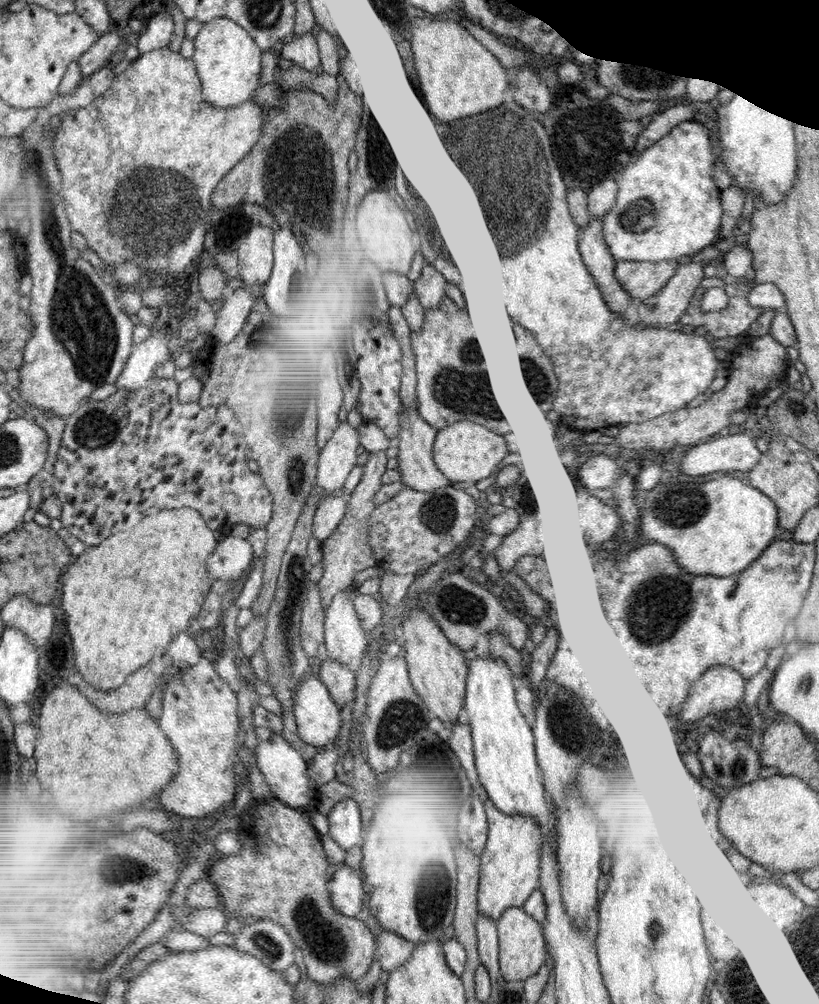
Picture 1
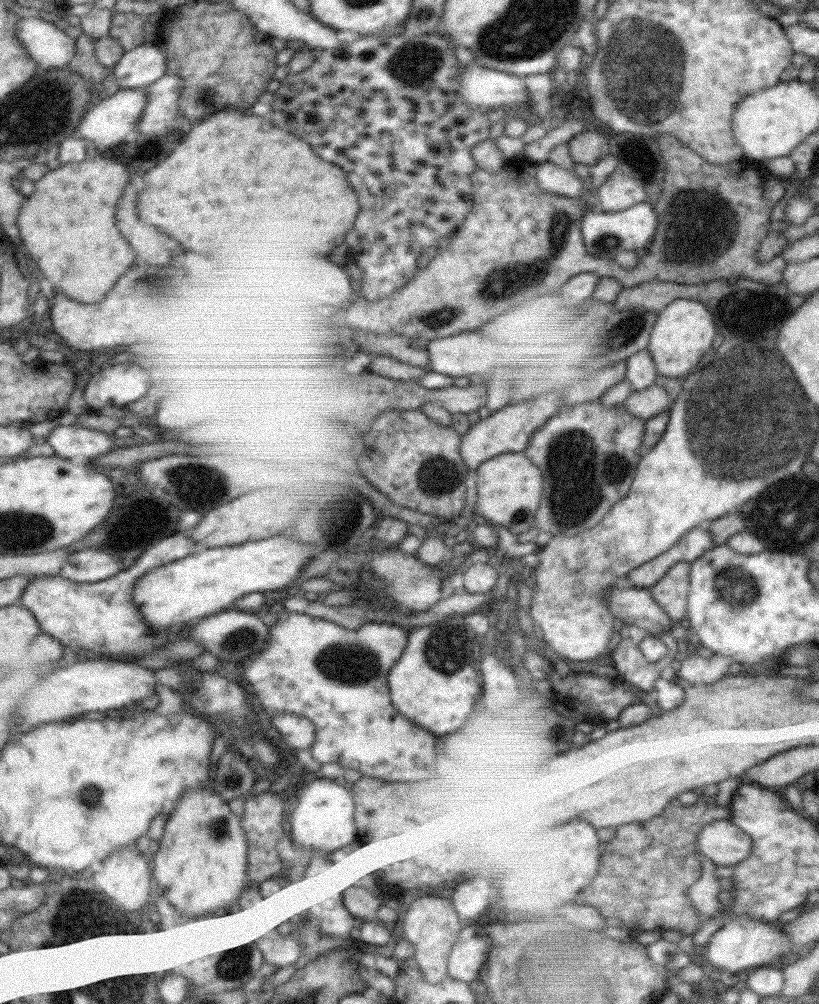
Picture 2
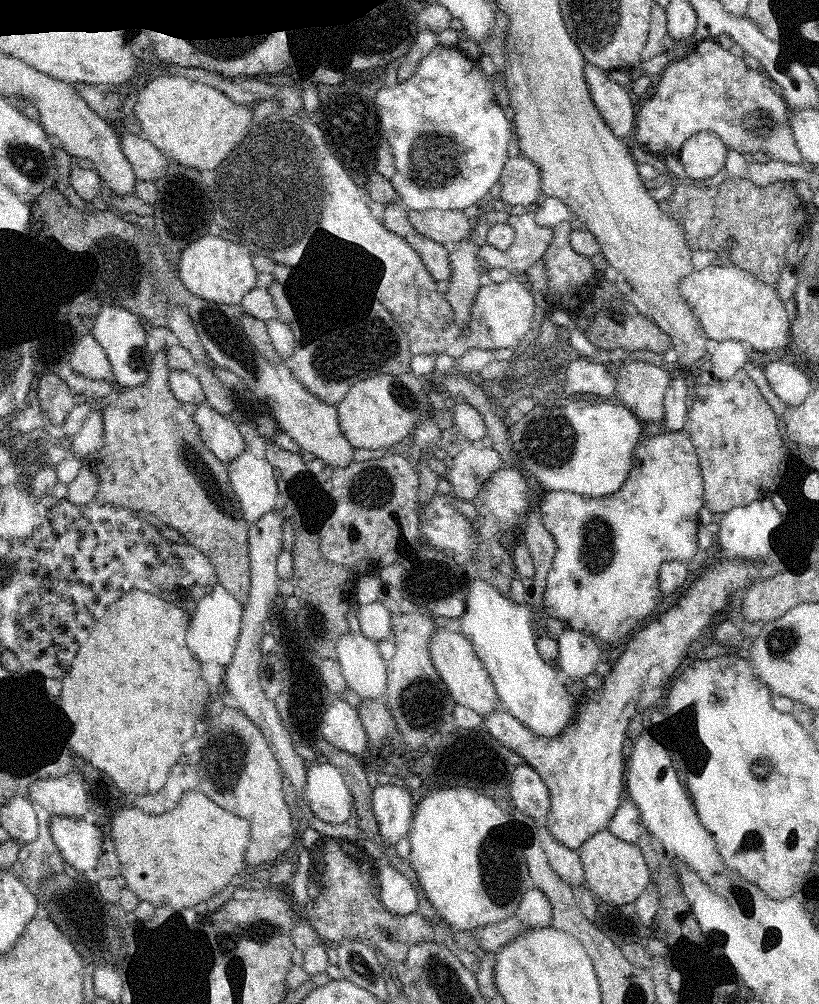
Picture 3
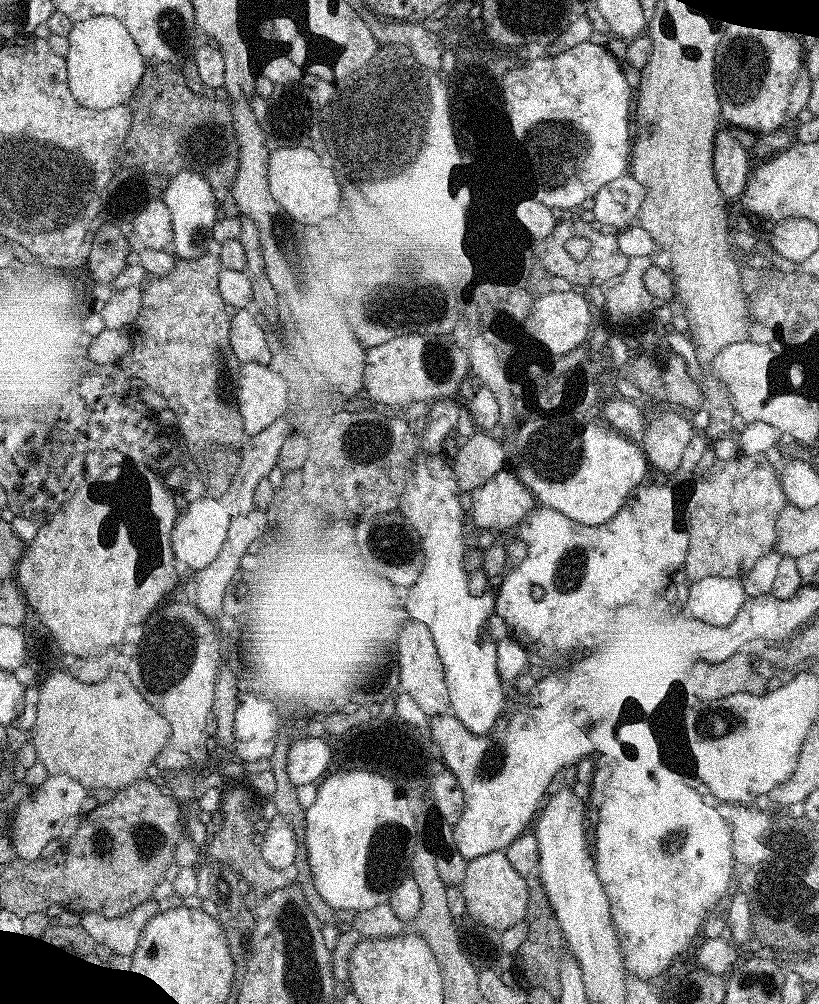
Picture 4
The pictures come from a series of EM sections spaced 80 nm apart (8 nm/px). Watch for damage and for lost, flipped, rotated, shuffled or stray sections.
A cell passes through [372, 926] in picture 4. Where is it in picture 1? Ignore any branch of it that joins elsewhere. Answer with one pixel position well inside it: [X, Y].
[392, 948]

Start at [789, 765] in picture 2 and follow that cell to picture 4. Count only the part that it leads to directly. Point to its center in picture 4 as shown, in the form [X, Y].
[731, 162]

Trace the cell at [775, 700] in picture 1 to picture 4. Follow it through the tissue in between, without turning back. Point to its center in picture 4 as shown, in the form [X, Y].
[718, 599]

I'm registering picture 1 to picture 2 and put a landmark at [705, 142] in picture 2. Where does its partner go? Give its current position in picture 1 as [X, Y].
[230, 148]

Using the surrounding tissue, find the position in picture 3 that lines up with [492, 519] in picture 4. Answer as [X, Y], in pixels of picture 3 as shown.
[509, 524]

